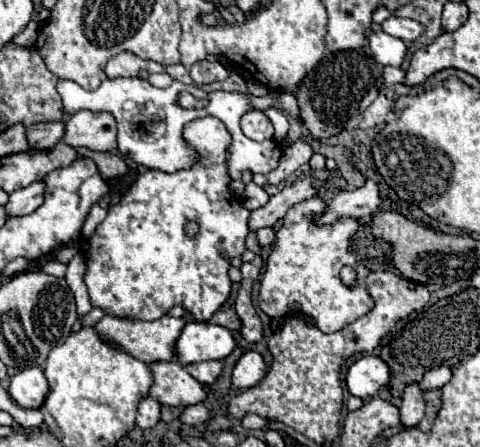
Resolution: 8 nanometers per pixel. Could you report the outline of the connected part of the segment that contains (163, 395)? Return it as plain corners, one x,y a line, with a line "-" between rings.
177,360
153,362
151,372
153,372
155,382
153,382
149,394
165,406
187,408
187,406
203,402
207,396
205,386
201,382
197,382
185,370
185,366

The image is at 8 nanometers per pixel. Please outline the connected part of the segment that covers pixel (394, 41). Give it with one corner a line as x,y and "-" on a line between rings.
371,32
369,34
369,50
373,52
373,58
381,66
401,66
407,56
407,46
403,40
389,36
387,32

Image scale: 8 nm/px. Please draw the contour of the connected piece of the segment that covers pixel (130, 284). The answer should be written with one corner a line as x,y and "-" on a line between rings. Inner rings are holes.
203,116
185,124
183,140
199,154
199,160
191,168
173,174
161,170
143,172
121,200
109,208
107,218
95,228
95,234
89,240
85,284
89,288
91,304
101,308
105,314
157,320
173,306
183,306
195,320
205,322
229,298
231,280
227,270
231,266
231,258
241,256
247,250
247,220
251,214
243,206
241,198
229,190
231,178
227,174
227,150
231,146
231,134
219,118
-
187,222
195,222
199,226
195,236
187,236

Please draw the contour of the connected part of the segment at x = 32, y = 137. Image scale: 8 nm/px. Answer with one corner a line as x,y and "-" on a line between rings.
65,122
55,124
35,124
27,128
27,140
31,148
53,148
65,134

